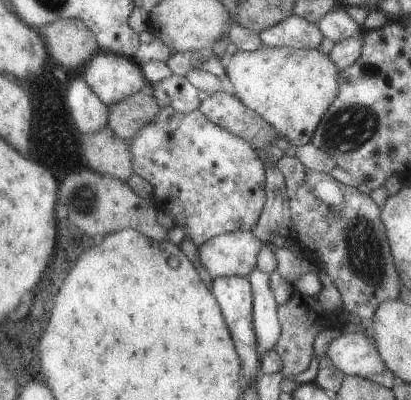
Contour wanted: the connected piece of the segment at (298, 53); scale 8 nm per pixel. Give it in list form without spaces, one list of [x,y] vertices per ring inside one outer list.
[[[263,46],[255,51],[238,50],[225,59],[226,77],[232,83],[232,92],[249,109],[268,121],[277,132],[279,138],[287,139],[293,146],[308,144],[314,131],[323,119],[323,114],[333,103],[338,94],[338,73],[336,65],[321,50],[292,48],[283,46],[276,48]]]

